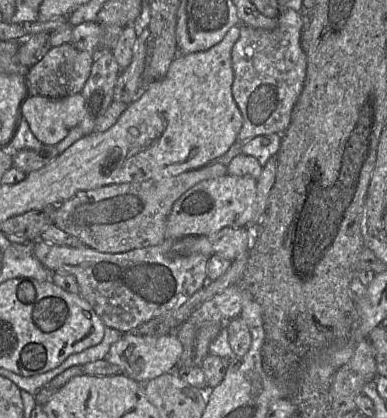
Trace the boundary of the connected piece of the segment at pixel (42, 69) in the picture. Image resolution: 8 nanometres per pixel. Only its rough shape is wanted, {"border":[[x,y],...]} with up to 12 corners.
{"border":[[52,47],[29,69],[27,94],[80,93],[94,53]]}

